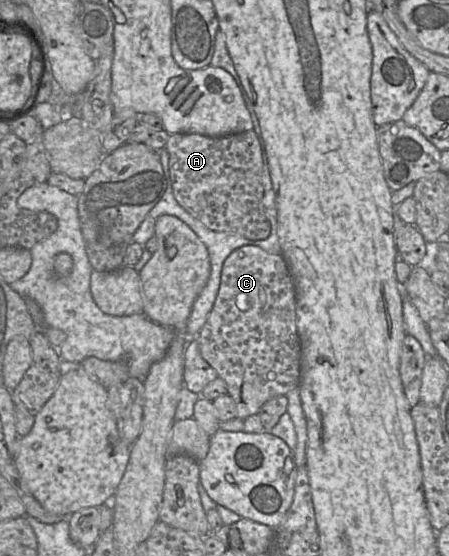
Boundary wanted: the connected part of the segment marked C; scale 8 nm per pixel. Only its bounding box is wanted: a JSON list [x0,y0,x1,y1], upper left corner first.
[196,246,301,420]

